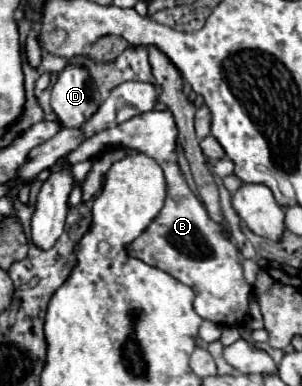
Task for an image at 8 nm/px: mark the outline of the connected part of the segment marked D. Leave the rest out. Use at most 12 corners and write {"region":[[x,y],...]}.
{"region":[[65,65],[51,87],[63,127],[79,127],[101,97],[89,69]]}

